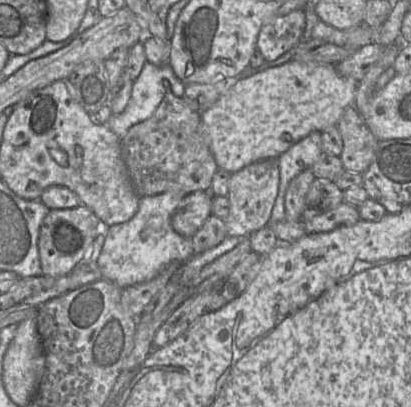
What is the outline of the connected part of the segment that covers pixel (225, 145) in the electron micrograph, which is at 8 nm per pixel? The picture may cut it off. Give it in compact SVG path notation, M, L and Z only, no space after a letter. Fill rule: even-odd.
M291 60L238 80L212 107L201 113L204 137L218 168L233 174L252 163L278 158L310 133L336 126L343 112L354 106L358 83L339 75L335 65L299 60Z

